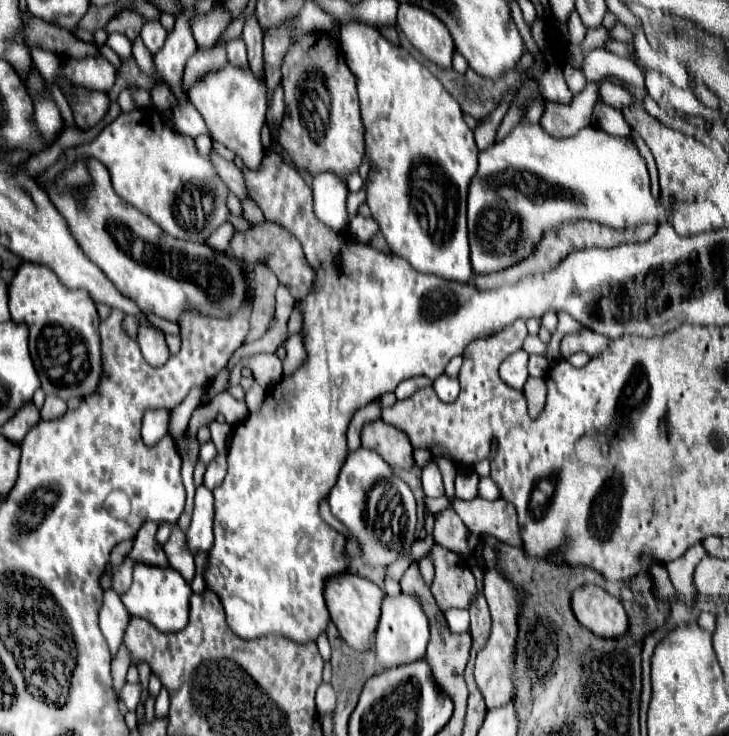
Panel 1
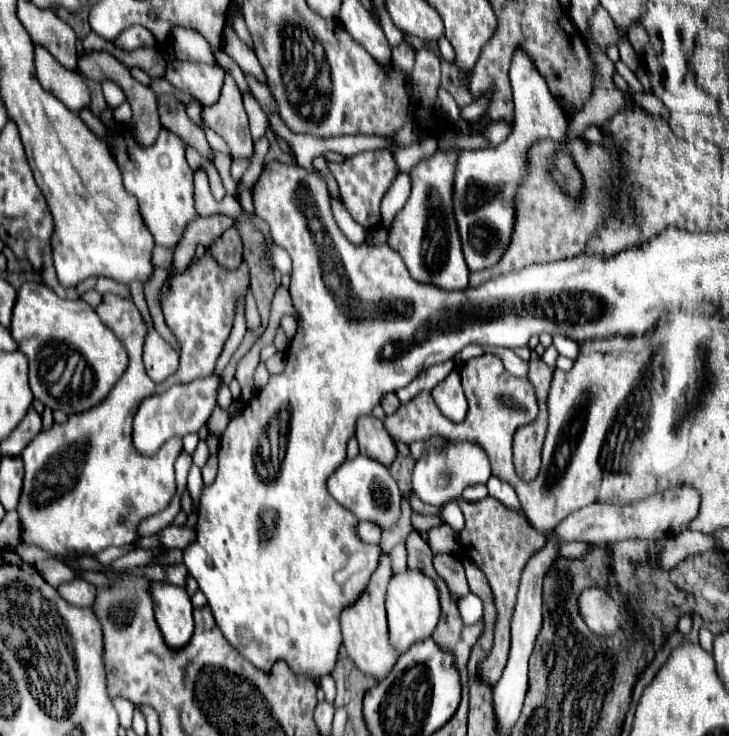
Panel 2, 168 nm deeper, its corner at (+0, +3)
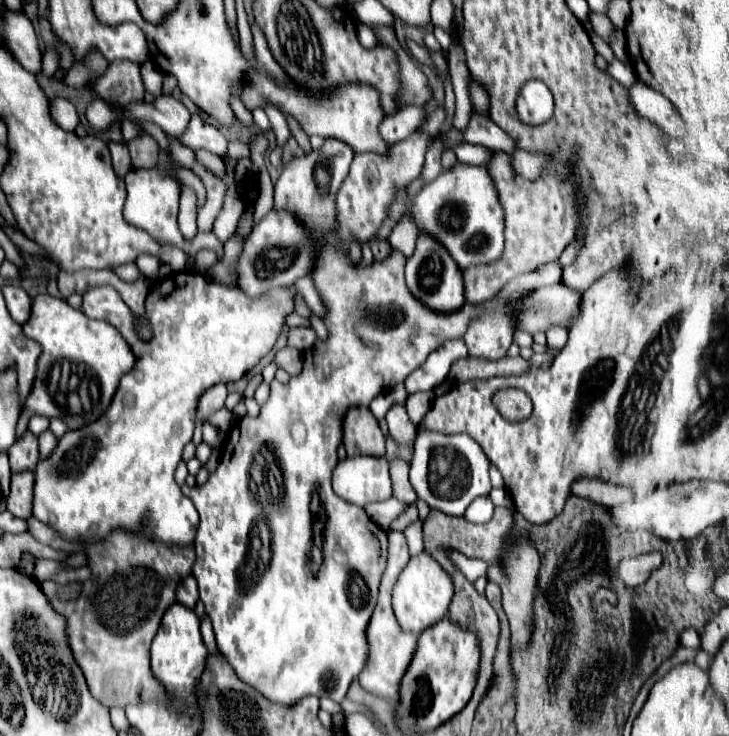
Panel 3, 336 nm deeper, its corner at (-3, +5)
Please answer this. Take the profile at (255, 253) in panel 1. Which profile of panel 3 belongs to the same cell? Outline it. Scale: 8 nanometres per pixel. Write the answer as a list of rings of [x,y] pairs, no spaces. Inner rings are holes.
[[[202,249],[202,251],[198,251],[198,253],[196,253],[196,267],[198,267],[198,273],[204,275],[206,269],[216,263],[216,259],[218,259],[218,255],[216,255],[216,251],[212,251],[212,249]]]

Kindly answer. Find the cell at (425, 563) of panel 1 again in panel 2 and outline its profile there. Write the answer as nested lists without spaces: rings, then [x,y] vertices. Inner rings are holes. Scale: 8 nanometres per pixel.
[[[437,525],[429,529],[429,545],[433,553],[453,553],[459,549],[457,535],[449,525]]]

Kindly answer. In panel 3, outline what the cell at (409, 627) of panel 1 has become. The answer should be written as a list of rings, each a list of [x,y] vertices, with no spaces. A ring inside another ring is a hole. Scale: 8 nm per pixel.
[[[422,551],[420,555],[412,557],[404,571],[400,573],[392,591],[392,607],[400,627],[408,633],[420,635],[424,629],[436,625],[440,619],[446,617],[452,593],[454,593],[452,579],[428,553]]]

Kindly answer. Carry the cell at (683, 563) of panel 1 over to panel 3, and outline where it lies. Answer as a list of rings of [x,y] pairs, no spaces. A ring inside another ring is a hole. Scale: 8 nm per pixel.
[[[684,629],[680,635],[680,645],[696,649],[696,647],[700,647],[700,635],[694,629]]]

